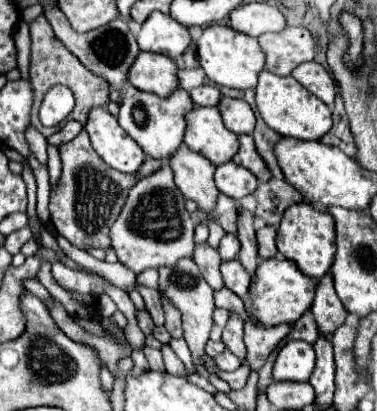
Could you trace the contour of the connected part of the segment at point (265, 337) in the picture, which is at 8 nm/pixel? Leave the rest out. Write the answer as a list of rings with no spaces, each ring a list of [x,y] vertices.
[[[252,322],[244,324],[244,344],[246,344],[246,362],[252,370],[260,370],[268,354],[278,346],[278,342],[290,332],[288,324],[258,328]]]

